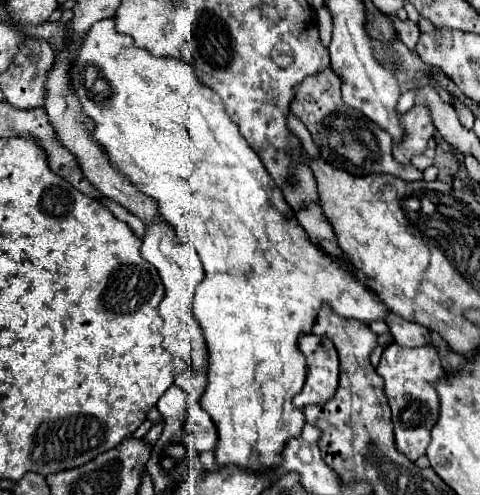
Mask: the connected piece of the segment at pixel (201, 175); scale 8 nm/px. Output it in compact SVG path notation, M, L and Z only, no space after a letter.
M114 18L110 20L100 20L96 22L82 48L78 54L78 60L72 66L72 84L74 84L74 92L82 104L84 114L88 114L94 124L94 140L106 150L110 164L126 174L130 178L130 182L144 192L146 196L154 198L158 204L158 212L160 216L170 222L174 226L176 238L180 242L190 242L194 244L202 264L204 264L204 280L200 282L200 286L196 288L196 296L194 296L194 310L196 310L196 318L202 326L204 338L206 338L206 346L208 346L208 354L210 354L210 364L208 364L208 388L204 392L204 396L200 398L200 406L204 406L204 410L208 410L208 414L212 416L216 430L218 430L218 444L214 448L214 456L216 456L216 464L222 466L238 466L240 470L252 472L252 474L260 474L260 472L268 472L274 466L278 466L282 462L282 450L284 444L288 444L288 440L298 438L302 434L302 428L306 424L304 412L296 406L292 406L292 398L296 396L296 392L304 386L306 380L306 360L298 350L298 336L308 332L318 316L320 304L328 304L332 306L332 310L336 314L340 314L342 318L354 318L360 320L364 324L370 324L372 320L384 320L388 314L388 308L380 302L376 302L374 294L368 290L366 284L362 284L354 274L350 274L350 270L346 268L344 262L336 262L326 258L314 244L308 242L308 236L304 234L304 230L300 230L300 224L296 222L294 211L288 206L281 190L276 187L270 178L270 174L266 172L262 160L258 158L258 154L250 148L250 144L246 142L246 138L240 134L236 122L232 122L224 110L224 104L220 100L220 96L216 96L216 92L208 90L192 72L192 68L186 62L176 62L174 58L156 58L152 56L146 48L138 50L132 42L132 38L124 36L124 34L116 34L114 30Z

